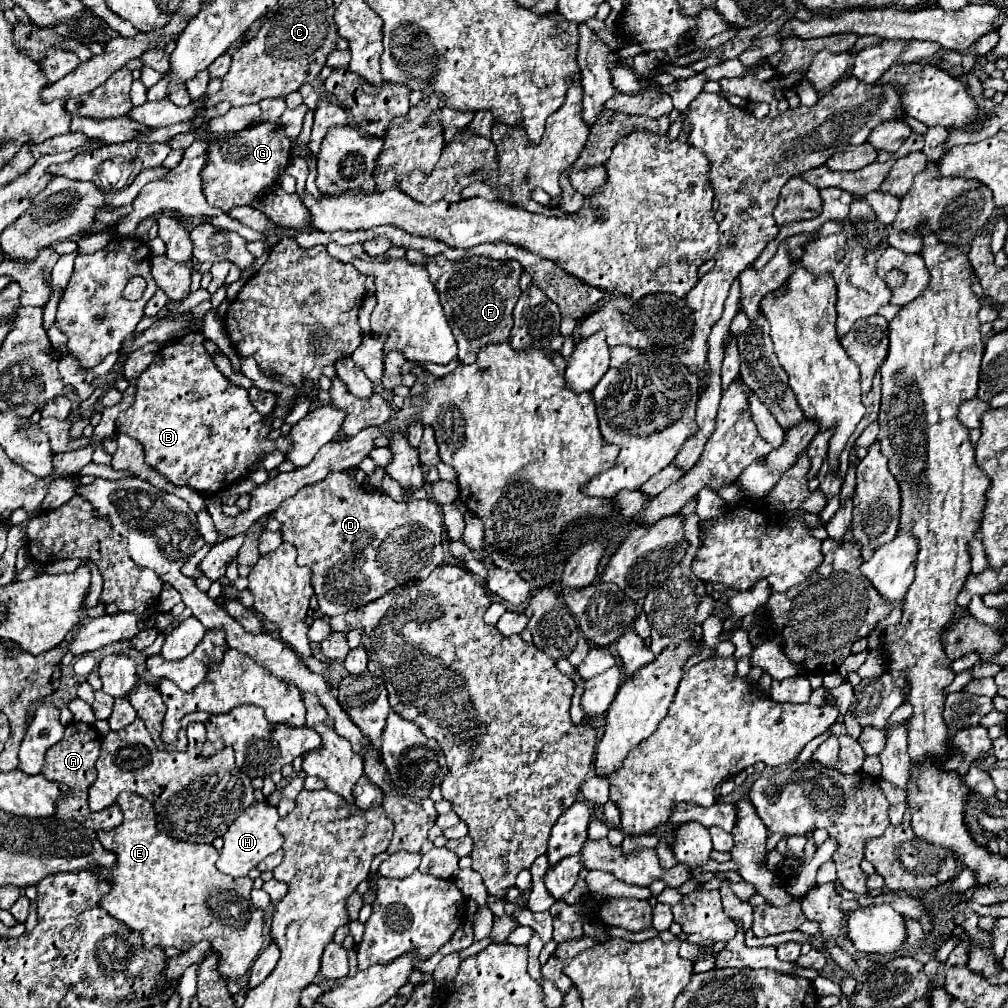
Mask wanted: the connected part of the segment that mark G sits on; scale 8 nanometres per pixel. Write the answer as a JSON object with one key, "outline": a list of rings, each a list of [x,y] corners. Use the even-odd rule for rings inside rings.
{"outline":[[[259,122],[241,132],[221,134],[211,140],[209,162],[201,170],[203,194],[207,202],[225,214],[237,206],[251,204],[263,190],[275,186],[291,160],[293,142],[281,126]]]}

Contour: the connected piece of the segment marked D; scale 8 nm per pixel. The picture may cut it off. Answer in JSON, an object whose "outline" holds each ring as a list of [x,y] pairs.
{"outline":[[[331,472],[321,482],[301,488],[275,510],[275,518],[283,524],[283,540],[297,548],[297,564],[313,570],[319,610],[327,616],[361,608],[399,584],[423,580],[445,560],[445,550],[441,546],[443,516],[433,498],[415,500],[409,504],[395,502],[389,494],[365,490],[355,482],[355,476],[347,472]]]}

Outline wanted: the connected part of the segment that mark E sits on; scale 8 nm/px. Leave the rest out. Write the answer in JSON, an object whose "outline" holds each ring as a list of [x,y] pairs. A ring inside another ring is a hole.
{"outline":[[[123,792],[117,798],[117,804],[121,806],[123,812],[123,824],[115,830],[101,830],[99,832],[99,842],[103,848],[111,850],[117,854],[117,866],[107,870],[107,868],[93,868],[101,880],[113,882],[113,890],[101,900],[101,908],[107,910],[111,916],[127,924],[129,928],[141,932],[145,948],[179,948],[179,950],[189,950],[201,940],[207,940],[215,952],[221,954],[219,962],[219,974],[223,980],[237,980],[247,974],[251,968],[253,960],[259,956],[261,946],[263,946],[263,912],[253,908],[251,904],[251,888],[253,880],[249,876],[245,878],[231,878],[221,874],[215,868],[217,862],[217,850],[211,844],[191,844],[191,842],[181,842],[173,840],[165,834],[161,834],[155,826],[155,812],[153,806],[131,792]]]}

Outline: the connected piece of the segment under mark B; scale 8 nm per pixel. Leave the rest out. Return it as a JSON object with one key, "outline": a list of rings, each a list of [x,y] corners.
{"outline":[[[197,334],[193,344],[169,344],[155,354],[149,368],[137,378],[137,396],[133,404],[119,414],[117,430],[139,440],[145,450],[145,462],[165,474],[167,480],[191,486],[201,494],[213,494],[223,484],[249,474],[257,456],[273,450],[285,455],[291,449],[291,438],[267,440],[271,426],[267,426],[263,416],[253,408],[247,390],[233,384],[217,370],[213,358],[203,348],[203,340],[205,336]]]}

